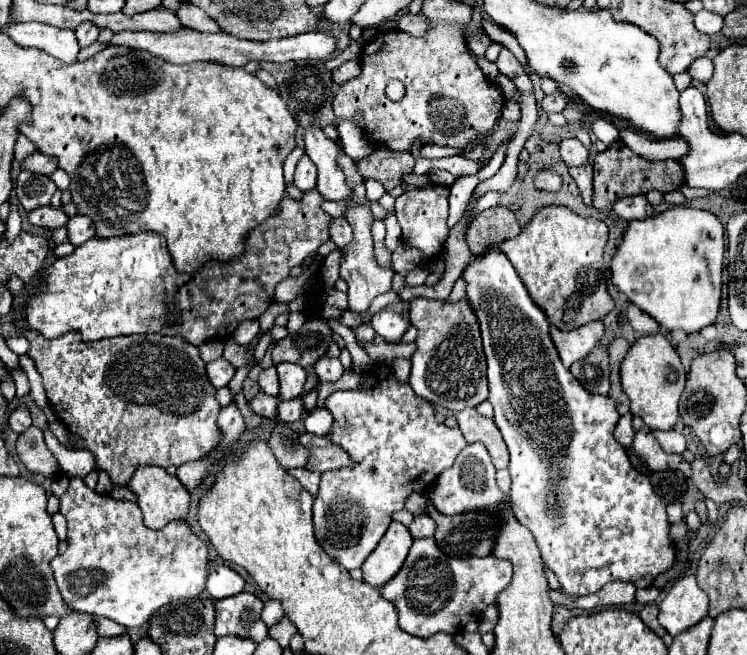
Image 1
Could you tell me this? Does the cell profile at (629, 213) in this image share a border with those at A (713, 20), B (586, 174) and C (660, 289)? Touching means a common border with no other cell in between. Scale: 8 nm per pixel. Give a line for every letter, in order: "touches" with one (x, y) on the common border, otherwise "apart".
A: apart
B: apart
C: touches (637, 219)

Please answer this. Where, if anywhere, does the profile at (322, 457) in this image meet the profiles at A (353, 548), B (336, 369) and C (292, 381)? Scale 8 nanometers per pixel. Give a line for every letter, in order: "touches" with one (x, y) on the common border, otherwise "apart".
A: touches (343, 451)
B: apart
C: apart

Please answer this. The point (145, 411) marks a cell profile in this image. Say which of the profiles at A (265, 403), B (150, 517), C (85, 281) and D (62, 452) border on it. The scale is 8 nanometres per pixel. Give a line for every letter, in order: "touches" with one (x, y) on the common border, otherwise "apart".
A: apart
B: touches (144, 465)
C: touches (114, 336)
D: touches (87, 451)

